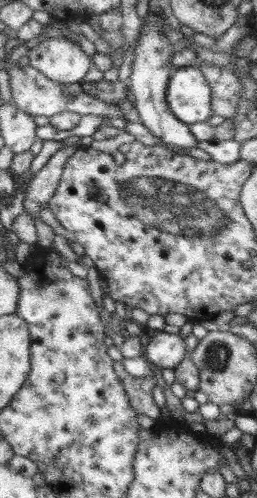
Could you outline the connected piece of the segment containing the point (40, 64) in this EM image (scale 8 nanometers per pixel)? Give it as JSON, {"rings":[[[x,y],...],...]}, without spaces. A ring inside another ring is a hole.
{"rings":[[[44,38],[26,56],[33,68],[49,81],[60,84],[81,84],[93,66],[81,46],[67,38]]]}

